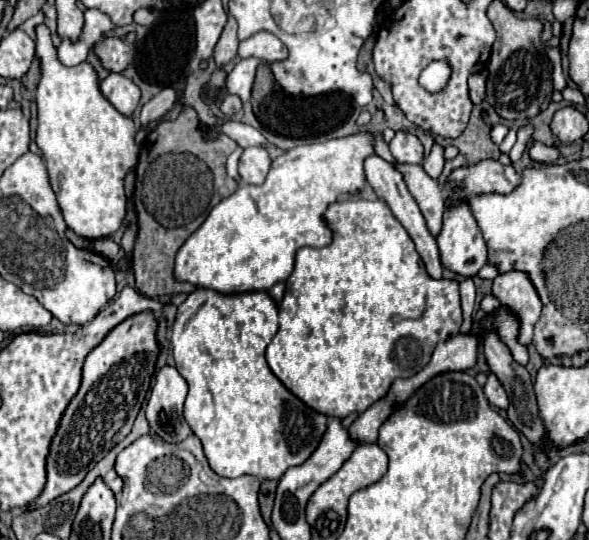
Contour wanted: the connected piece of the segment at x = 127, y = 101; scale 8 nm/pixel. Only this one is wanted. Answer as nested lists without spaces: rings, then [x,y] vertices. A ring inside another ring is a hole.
[[[109,73],[99,83],[99,87],[101,87],[103,97],[123,115],[131,115],[133,109],[137,107],[139,97],[141,97],[139,87],[131,79],[123,77],[119,73]]]

